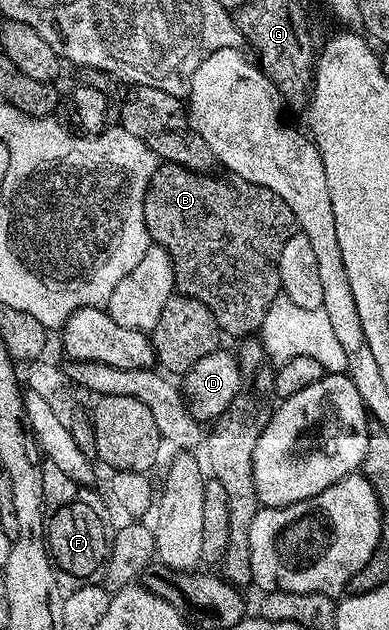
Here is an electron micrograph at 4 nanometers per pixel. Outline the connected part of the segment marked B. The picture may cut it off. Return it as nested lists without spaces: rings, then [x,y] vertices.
[[[169,163],[159,164],[157,171],[154,172],[152,179],[148,183],[146,194],[144,195],[144,223],[148,227],[148,235],[151,242],[155,245],[161,245],[162,250],[170,256],[170,262],[174,264],[175,290],[183,297],[191,297],[200,303],[204,303],[204,307],[208,307],[208,311],[212,311],[219,330],[223,334],[231,333],[232,336],[238,337],[237,339],[246,339],[261,330],[264,323],[264,315],[268,315],[268,307],[272,307],[272,303],[280,295],[282,287],[280,275],[278,274],[280,251],[284,251],[284,243],[288,243],[288,239],[296,232],[296,226],[290,208],[272,191],[268,191],[268,187],[260,187],[256,183],[248,183],[244,179],[233,175],[222,176],[226,177],[209,177],[206,171],[185,169],[179,165]]]

